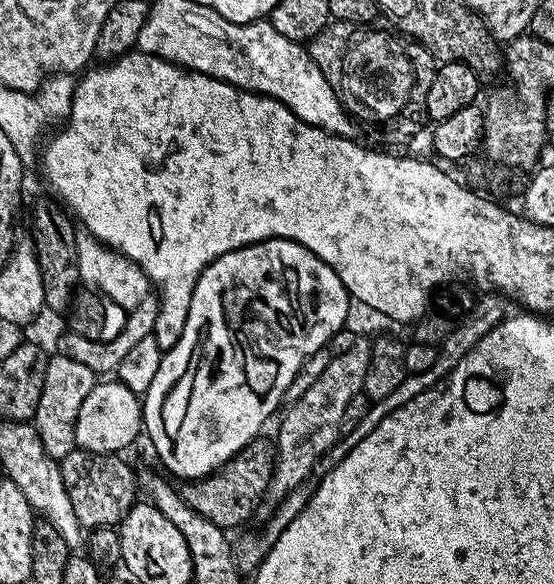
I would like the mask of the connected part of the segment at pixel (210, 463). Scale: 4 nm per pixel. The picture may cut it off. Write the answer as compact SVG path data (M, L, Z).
M260 240L257 244L249 244L245 248L236 248L234 252L223 254L217 260L212 260L201 272L201 277L197 280L197 285L191 298L191 306L187 314L187 322L183 326L183 334L175 346L171 346L162 355L159 362L159 370L155 373L155 378L151 381L151 386L143 395L143 432L153 443L153 448L157 451L157 456L161 459L160 467L166 473L174 472L181 476L182 481L201 480L205 476L210 476L216 468L223 466L236 454L243 446L247 446L258 435L257 432L269 420L269 415L282 407L285 399L287 386L291 386L291 378L299 370L305 359L311 354L315 354L321 348L328 345L329 340L340 328L346 327L349 316L349 304L351 297L343 286L343 282L311 250L307 250L299 242L294 240Z

